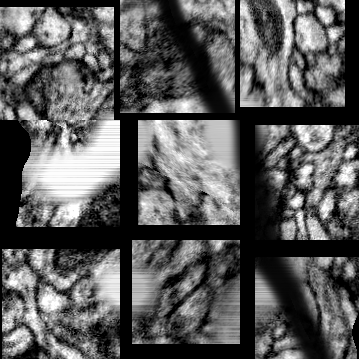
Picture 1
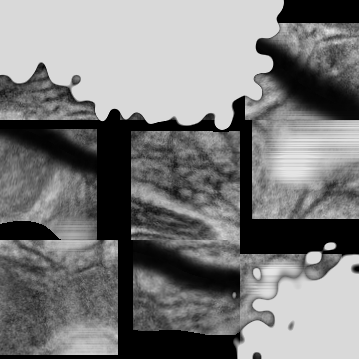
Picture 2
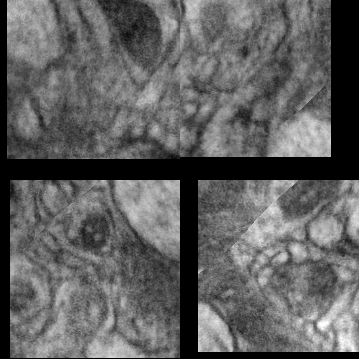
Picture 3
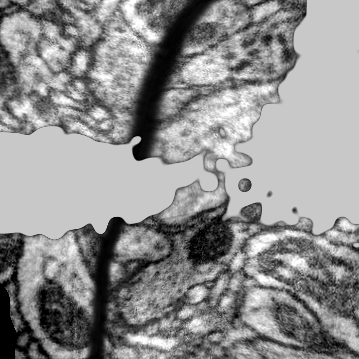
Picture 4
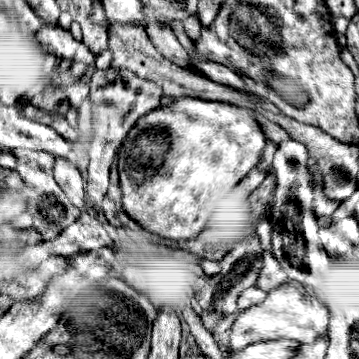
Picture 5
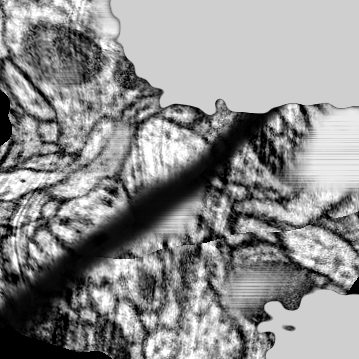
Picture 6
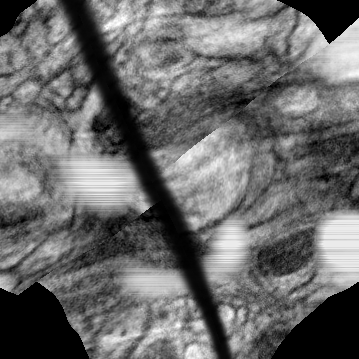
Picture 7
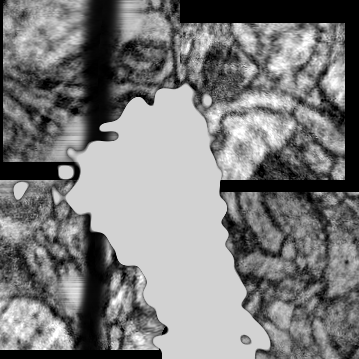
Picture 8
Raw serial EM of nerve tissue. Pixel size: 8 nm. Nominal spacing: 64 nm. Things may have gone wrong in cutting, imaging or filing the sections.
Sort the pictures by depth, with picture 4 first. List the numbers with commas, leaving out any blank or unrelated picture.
4, 1, 3, 7, 2, 8, 5, 6

